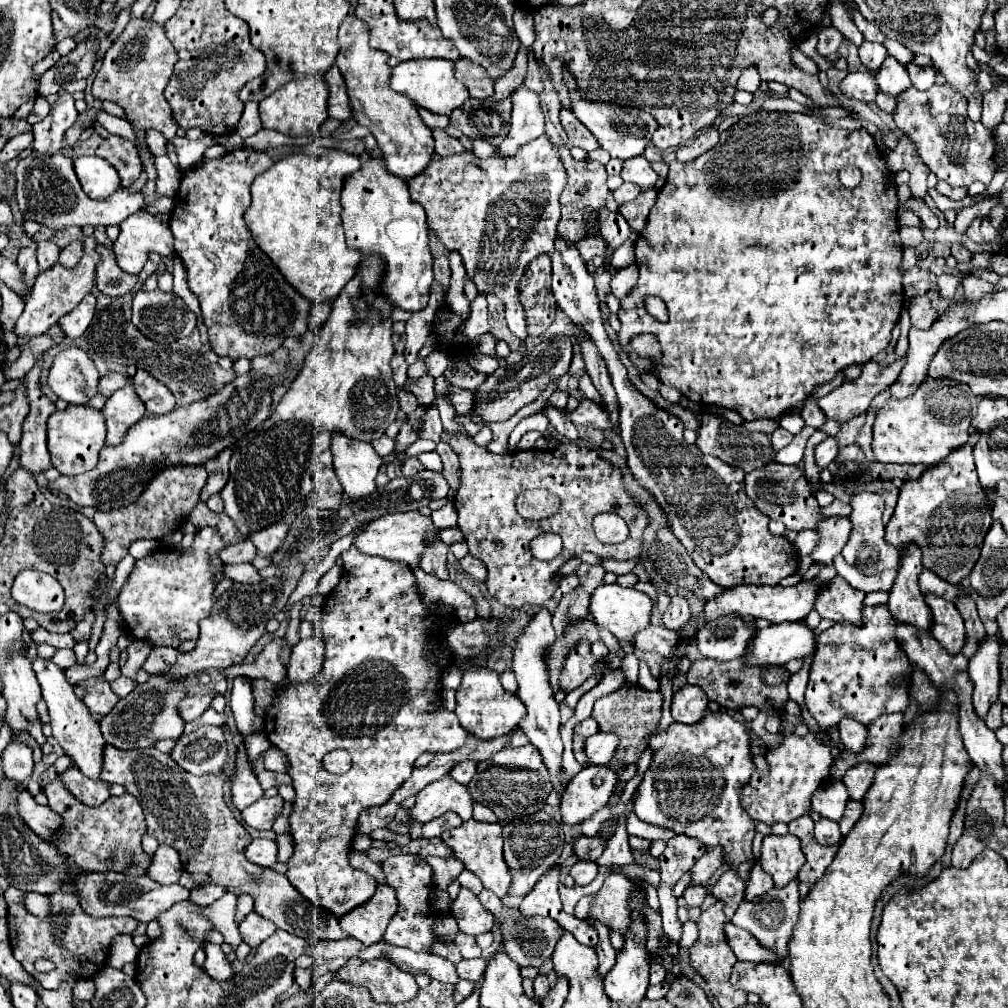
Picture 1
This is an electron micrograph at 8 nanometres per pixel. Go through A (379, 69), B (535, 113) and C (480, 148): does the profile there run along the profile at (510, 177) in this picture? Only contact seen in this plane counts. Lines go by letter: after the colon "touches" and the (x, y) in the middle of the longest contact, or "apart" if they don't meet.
A: touches (423, 170)
B: touches (518, 149)
C: touches (480, 157)

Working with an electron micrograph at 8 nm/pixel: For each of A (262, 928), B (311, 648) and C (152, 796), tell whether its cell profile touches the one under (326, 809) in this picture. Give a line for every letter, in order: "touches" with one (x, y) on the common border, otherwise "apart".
A: apart
B: touches (320, 667)
C: touches (309, 898)

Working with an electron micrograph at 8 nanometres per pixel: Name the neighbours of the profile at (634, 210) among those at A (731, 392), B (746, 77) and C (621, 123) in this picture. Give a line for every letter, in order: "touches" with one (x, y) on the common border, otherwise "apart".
A: touches (648, 213)
B: apart
C: apart

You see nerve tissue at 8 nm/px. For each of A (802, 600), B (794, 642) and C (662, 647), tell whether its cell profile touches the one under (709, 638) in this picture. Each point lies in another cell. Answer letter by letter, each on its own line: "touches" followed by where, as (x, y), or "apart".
A: touches (710, 621)
B: touches (748, 643)
C: apart

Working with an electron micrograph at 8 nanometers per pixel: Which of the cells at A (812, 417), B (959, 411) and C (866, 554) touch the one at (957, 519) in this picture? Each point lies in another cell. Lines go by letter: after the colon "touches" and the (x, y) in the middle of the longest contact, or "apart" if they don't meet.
A: apart
B: touches (953, 450)
C: touches (888, 543)

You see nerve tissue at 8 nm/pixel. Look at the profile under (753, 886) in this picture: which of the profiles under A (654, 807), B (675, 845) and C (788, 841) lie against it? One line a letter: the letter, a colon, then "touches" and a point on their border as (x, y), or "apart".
A: touches (748, 871)
B: apart
C: touches (766, 872)

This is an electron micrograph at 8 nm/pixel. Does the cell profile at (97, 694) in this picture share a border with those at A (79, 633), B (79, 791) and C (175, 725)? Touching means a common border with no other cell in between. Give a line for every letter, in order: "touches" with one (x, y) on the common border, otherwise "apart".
A: apart
B: apart
C: touches (110, 711)

